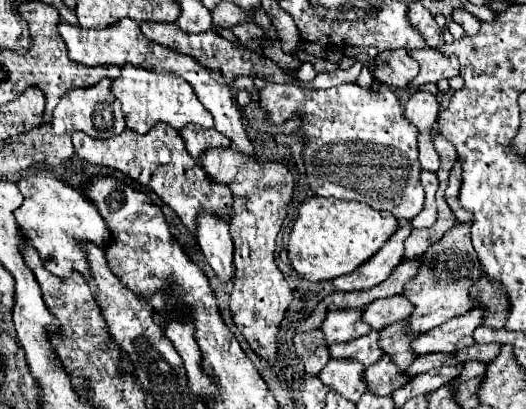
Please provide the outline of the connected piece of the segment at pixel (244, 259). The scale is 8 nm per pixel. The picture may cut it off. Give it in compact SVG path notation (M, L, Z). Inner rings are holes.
M189 125L189 129L181 129L181 137L189 155L197 161L207 149L205 157L201 157L201 167L207 177L215 183L223 183L231 189L233 195L233 217L231 237L235 245L233 253L233 289L229 299L229 309L233 323L243 333L251 349L267 361L271 367L279 361L277 357L277 333L279 325L285 319L287 307L293 301L293 293L283 279L283 273L275 265L275 237L281 231L281 223L287 215L287 205L293 193L293 177L287 167L279 161L263 163L261 159L245 157L243 153L231 149L231 141L217 133L215 129L201 129ZM213 147L229 147L229 149L213 149Z

